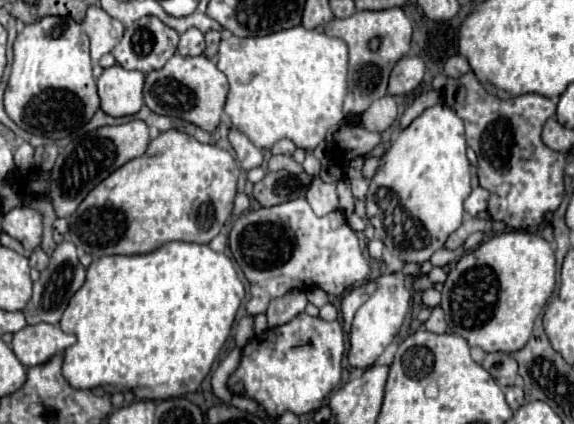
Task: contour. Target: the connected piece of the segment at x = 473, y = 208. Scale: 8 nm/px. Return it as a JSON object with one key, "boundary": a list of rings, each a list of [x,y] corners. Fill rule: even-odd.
{"boundary":[[[474,188],[470,192],[470,196],[466,198],[464,202],[464,210],[470,214],[470,216],[476,216],[478,212],[484,212],[486,206],[488,206],[488,198],[490,198],[490,192],[486,192],[484,188]]]}

